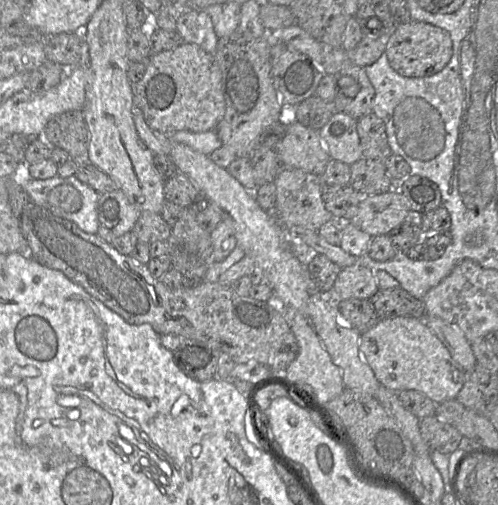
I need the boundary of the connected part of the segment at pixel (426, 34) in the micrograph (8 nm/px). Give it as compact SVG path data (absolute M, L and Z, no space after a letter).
M409 20L397 25L385 39L385 53L390 66L404 77L429 77L440 72L452 57L449 33L432 24Z

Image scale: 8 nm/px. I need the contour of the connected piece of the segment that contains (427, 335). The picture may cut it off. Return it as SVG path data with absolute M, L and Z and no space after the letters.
M379 319L370 329L361 332L360 351L382 386L397 393L403 390L418 391L436 404L456 399L469 373L453 359L447 347L423 319Z

